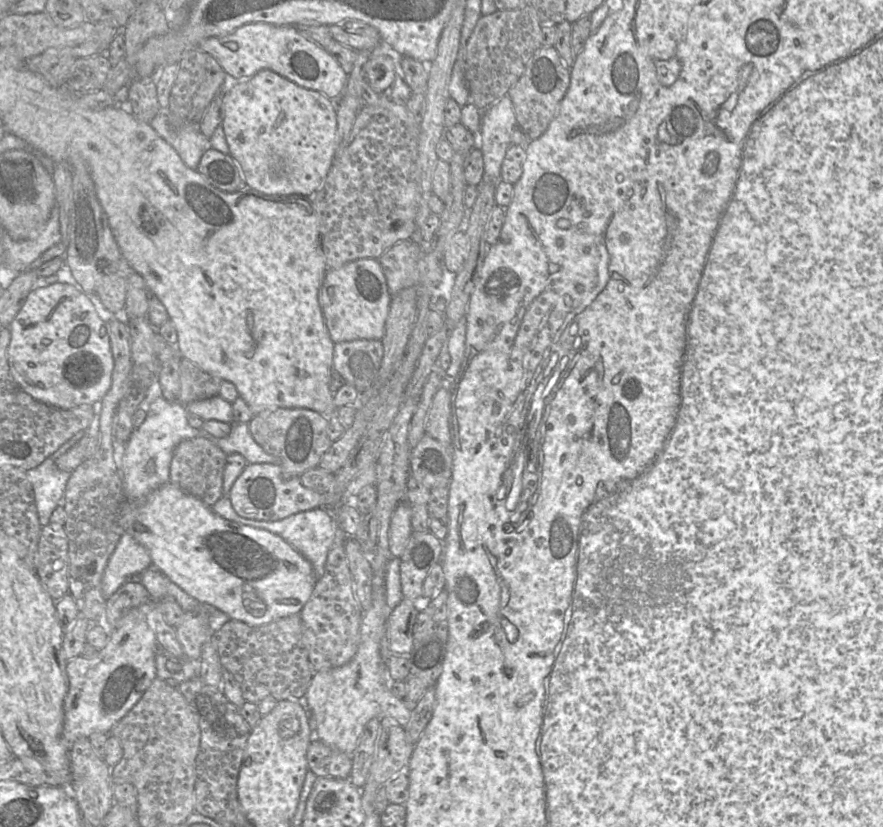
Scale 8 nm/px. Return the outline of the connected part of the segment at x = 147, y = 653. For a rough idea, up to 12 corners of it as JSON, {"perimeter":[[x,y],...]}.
{"perimeter":[[151,600],[67,662],[62,736],[109,734],[157,677]]}

